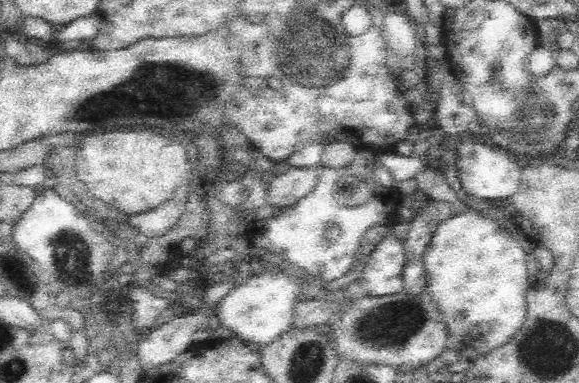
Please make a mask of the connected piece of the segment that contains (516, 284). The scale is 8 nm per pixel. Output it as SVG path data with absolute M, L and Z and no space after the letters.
M466 211L441 221L422 257L426 290L444 318L451 345L462 359L472 361L507 344L523 326L527 316L527 294L535 282L526 266L526 250L498 220Z

